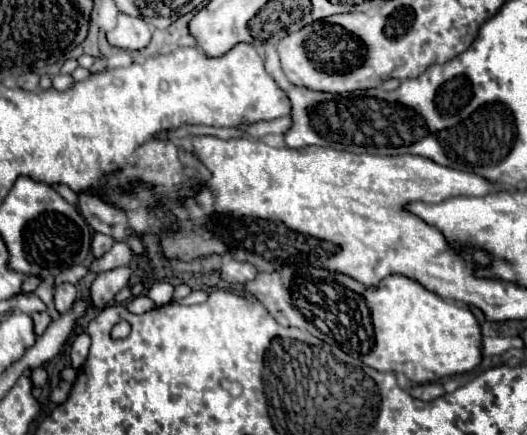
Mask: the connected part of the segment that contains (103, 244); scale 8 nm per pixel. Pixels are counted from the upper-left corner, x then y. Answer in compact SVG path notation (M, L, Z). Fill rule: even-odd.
M94 233L94 237L92 237L92 255L98 259L98 257L102 257L112 245L114 245L114 239L110 239L108 235L102 235L102 233Z

